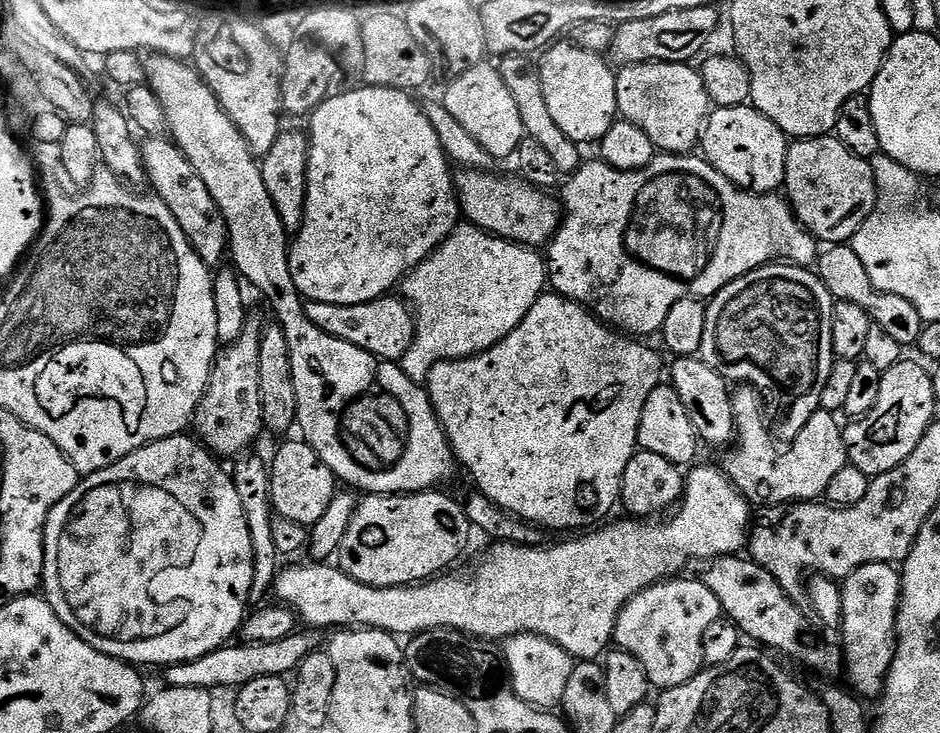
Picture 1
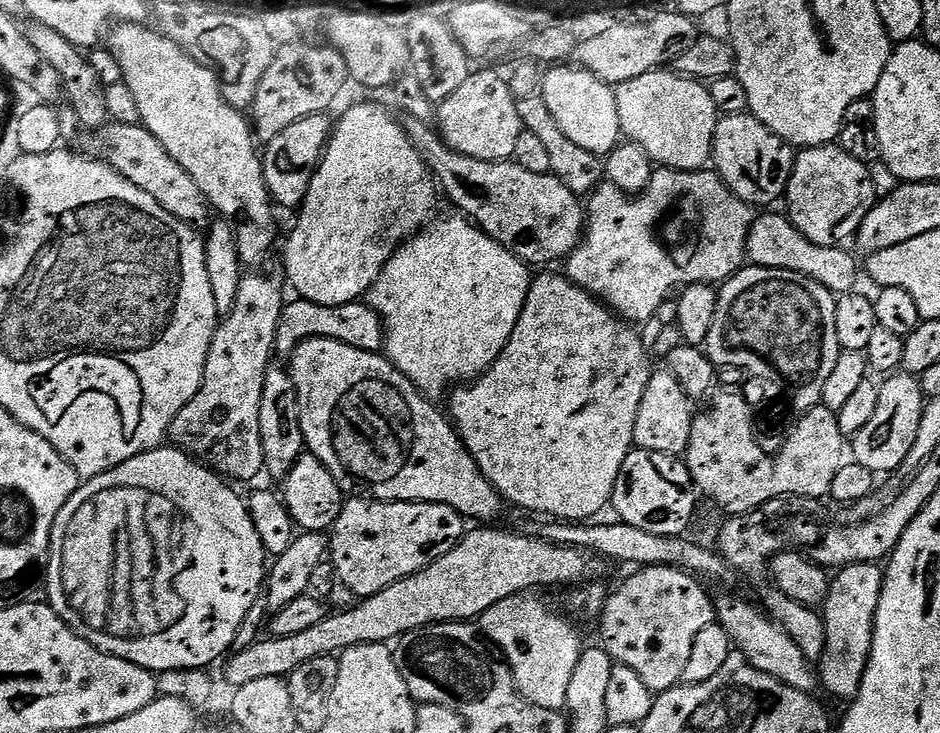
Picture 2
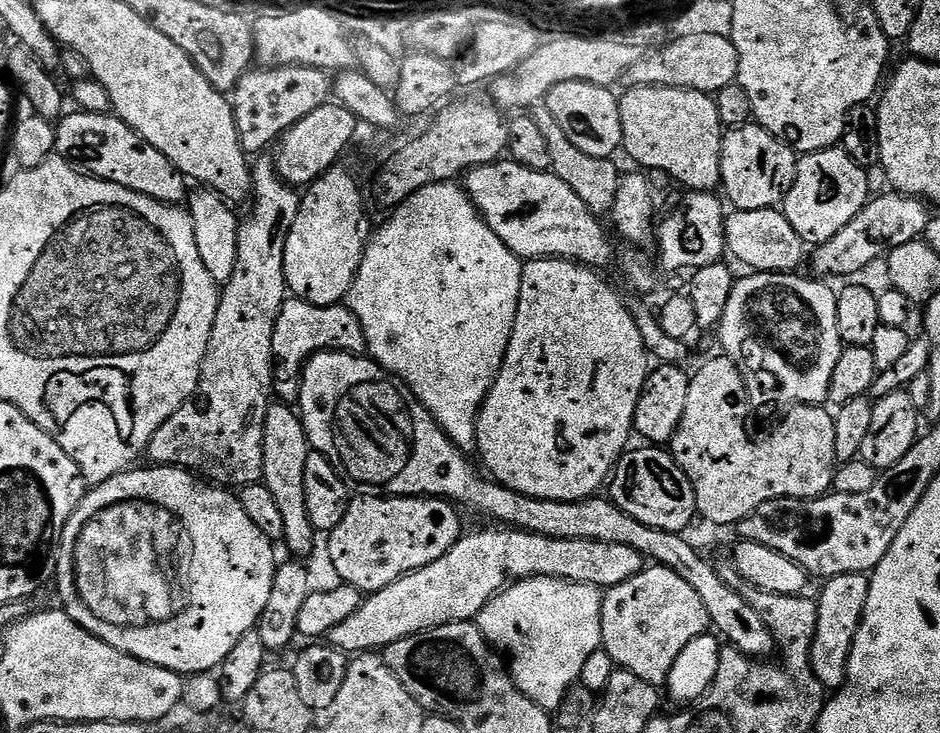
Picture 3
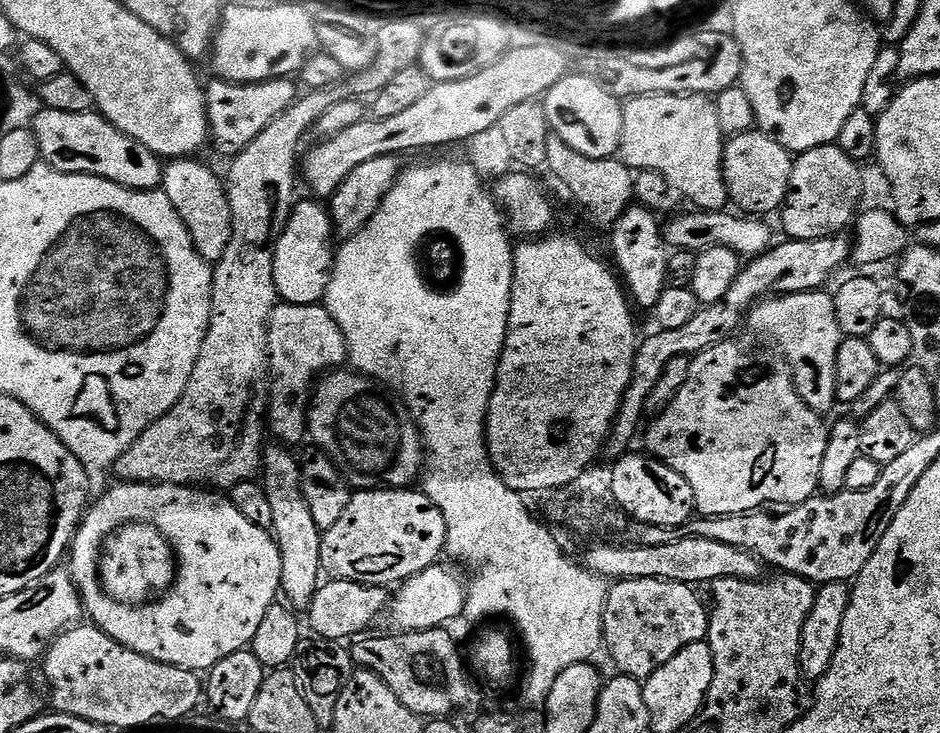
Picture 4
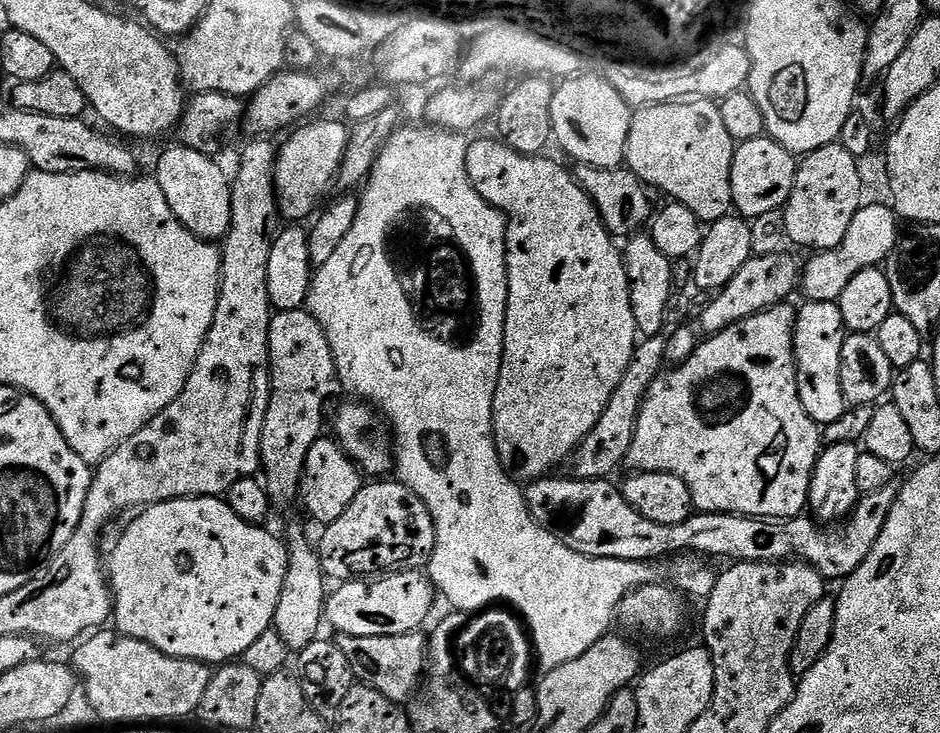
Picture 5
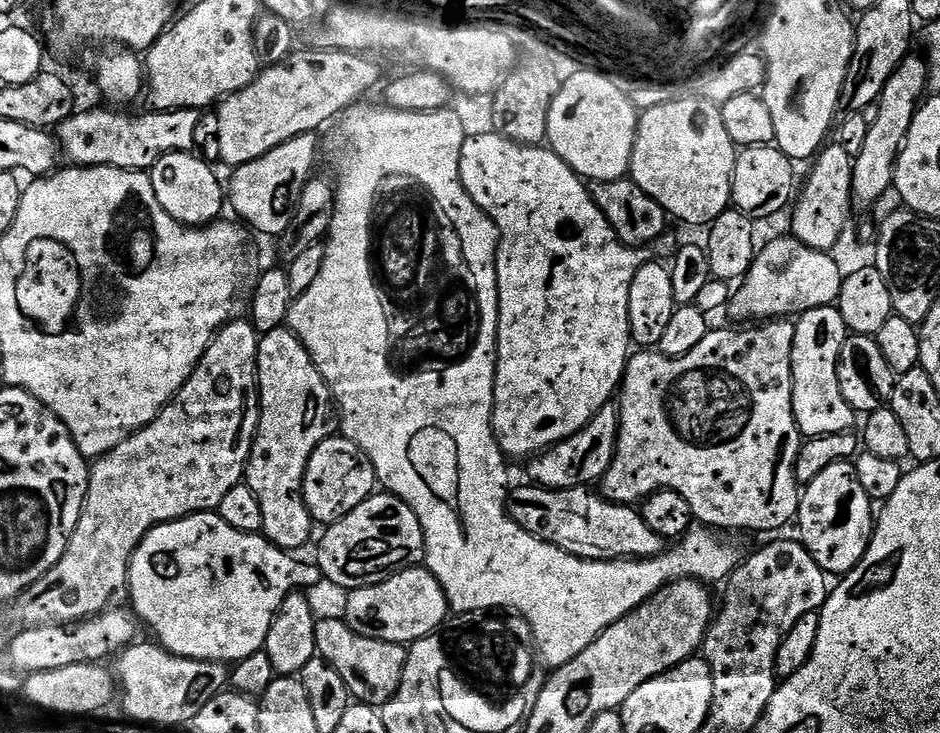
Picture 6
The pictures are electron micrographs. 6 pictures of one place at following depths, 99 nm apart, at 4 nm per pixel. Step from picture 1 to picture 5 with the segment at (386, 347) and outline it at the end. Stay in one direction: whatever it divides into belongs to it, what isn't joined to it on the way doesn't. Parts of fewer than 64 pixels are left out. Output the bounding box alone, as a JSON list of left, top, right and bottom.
[260,308,338,505]

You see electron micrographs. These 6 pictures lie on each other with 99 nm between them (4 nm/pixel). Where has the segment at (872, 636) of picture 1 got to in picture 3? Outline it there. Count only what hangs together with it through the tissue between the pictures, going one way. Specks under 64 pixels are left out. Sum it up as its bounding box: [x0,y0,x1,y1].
[810,574,868,690]

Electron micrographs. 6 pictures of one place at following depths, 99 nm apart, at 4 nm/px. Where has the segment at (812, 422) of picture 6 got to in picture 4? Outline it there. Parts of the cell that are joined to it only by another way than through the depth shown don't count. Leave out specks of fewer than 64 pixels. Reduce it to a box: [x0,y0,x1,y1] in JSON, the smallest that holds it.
[750,291,842,414]

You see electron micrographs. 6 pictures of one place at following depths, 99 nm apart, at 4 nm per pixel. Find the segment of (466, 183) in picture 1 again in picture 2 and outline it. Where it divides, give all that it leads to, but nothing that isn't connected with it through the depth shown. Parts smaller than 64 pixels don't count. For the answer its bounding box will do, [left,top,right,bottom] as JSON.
[402,115,586,266]

